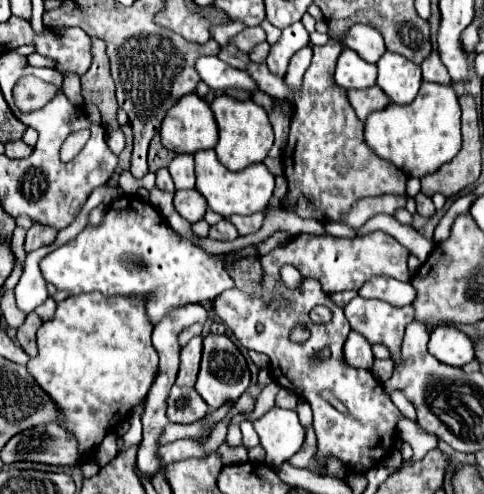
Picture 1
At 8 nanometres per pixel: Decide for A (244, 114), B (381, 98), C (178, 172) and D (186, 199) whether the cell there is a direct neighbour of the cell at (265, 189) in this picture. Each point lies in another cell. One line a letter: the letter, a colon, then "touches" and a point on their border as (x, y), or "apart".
A: touches (231, 169)
B: apart
C: touches (194, 171)
D: touches (203, 197)

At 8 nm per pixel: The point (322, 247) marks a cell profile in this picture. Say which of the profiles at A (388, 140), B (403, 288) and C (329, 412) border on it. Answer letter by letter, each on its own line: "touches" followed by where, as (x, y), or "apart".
A: apart
B: touches (384, 275)
C: touches (319, 282)

